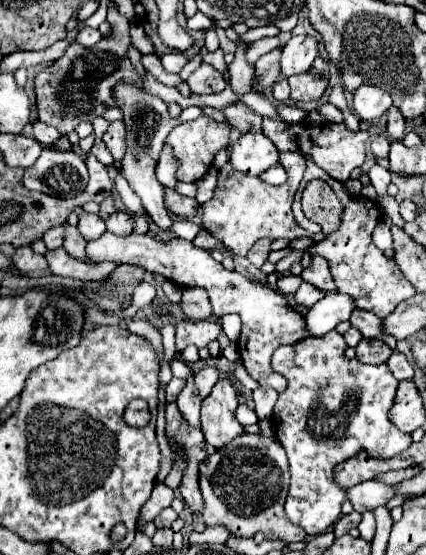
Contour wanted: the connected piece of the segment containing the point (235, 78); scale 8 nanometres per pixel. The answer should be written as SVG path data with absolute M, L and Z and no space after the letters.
M237 48L235 50L235 60L229 64L229 74L231 82L229 86L233 88L235 94L249 94L253 90L253 66L245 62L245 50Z

